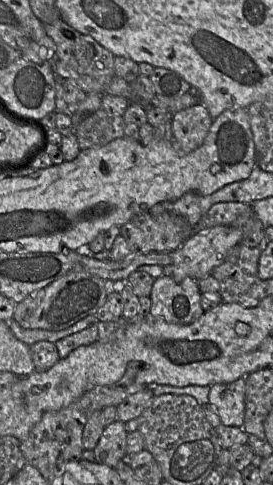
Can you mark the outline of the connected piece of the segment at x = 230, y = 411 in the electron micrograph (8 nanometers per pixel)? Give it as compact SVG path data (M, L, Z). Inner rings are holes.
M245 378L210 387L209 403L216 410L222 424L242 428L245 416L245 395Z

